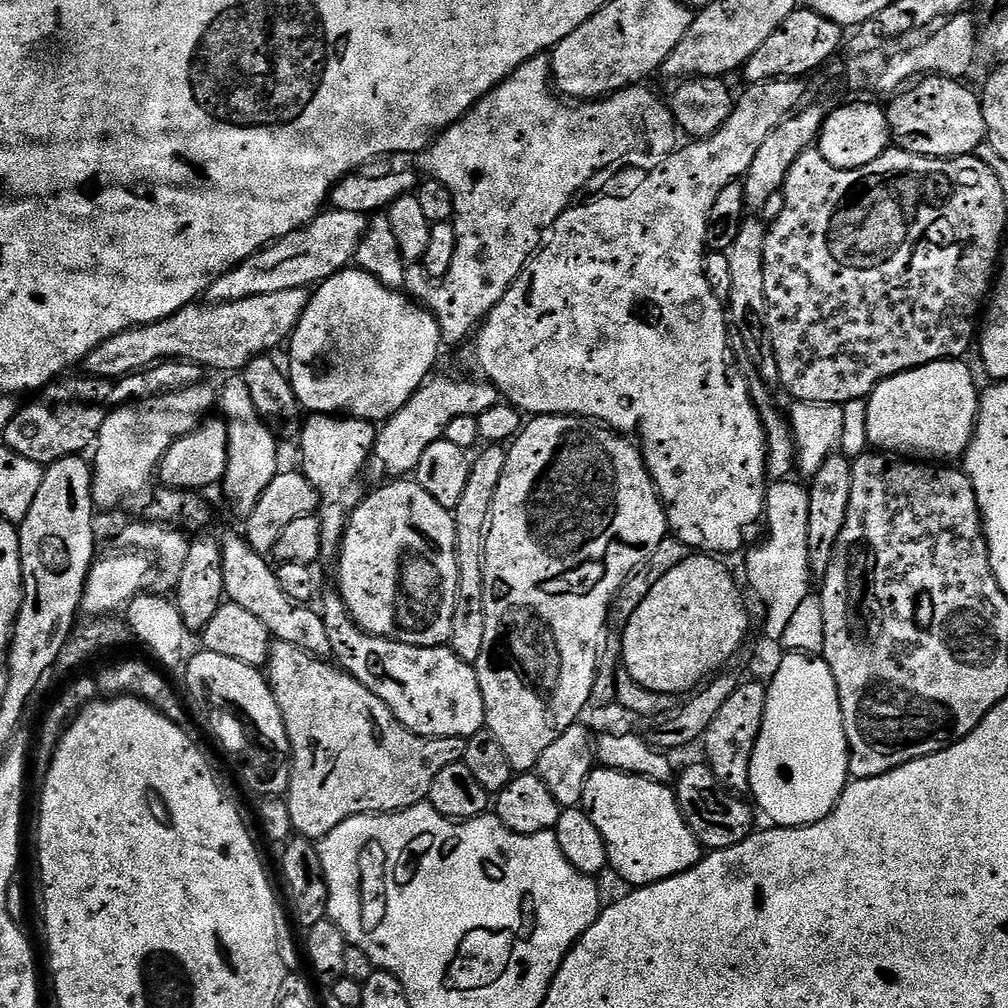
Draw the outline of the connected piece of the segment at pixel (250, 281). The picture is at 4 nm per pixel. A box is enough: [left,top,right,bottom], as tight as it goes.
[206,210,369,304]

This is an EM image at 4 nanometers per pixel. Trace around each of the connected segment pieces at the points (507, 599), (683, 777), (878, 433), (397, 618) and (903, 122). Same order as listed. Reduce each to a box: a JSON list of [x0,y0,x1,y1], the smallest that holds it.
[[474,416,669,773],[674,763,757,850],[866,359,981,462],[338,478,458,648],[887,76,988,158]]

